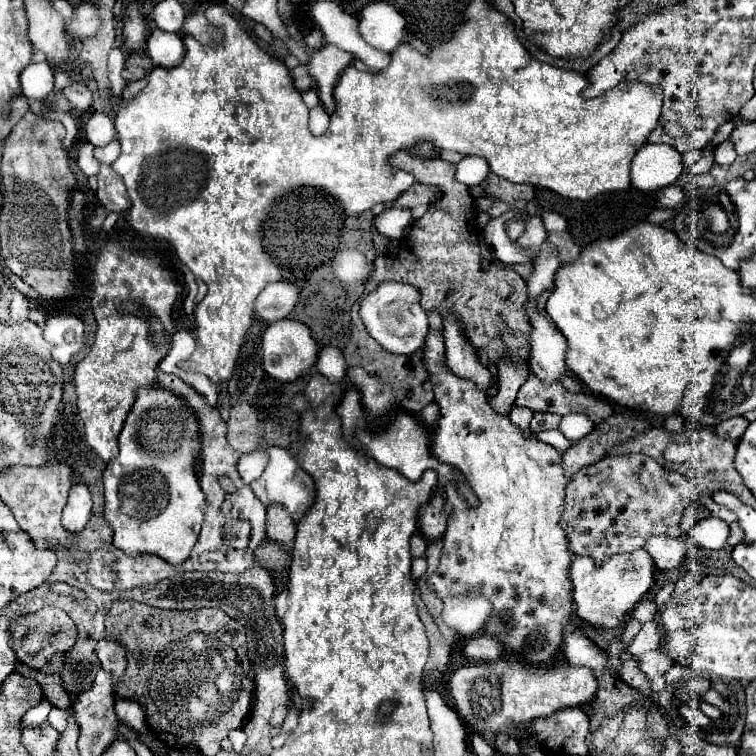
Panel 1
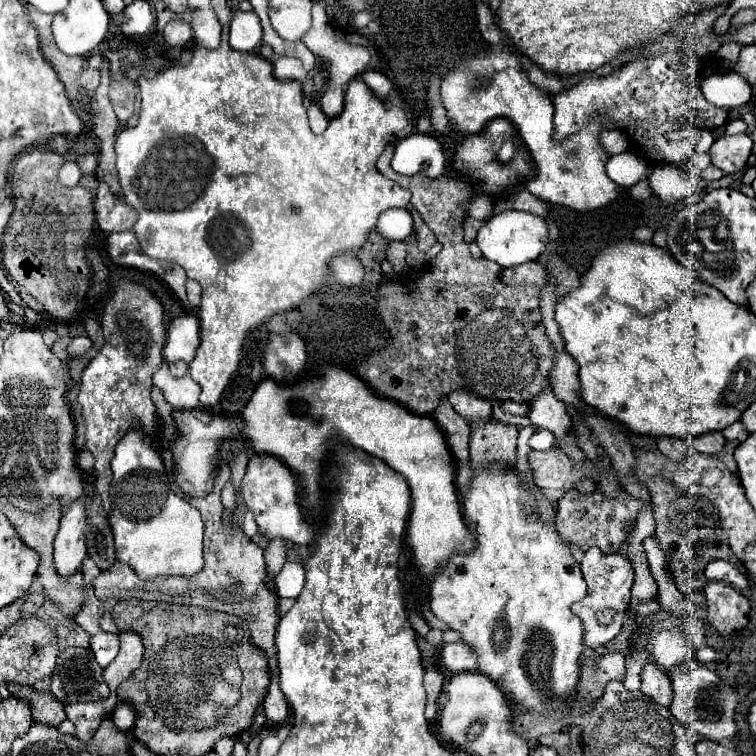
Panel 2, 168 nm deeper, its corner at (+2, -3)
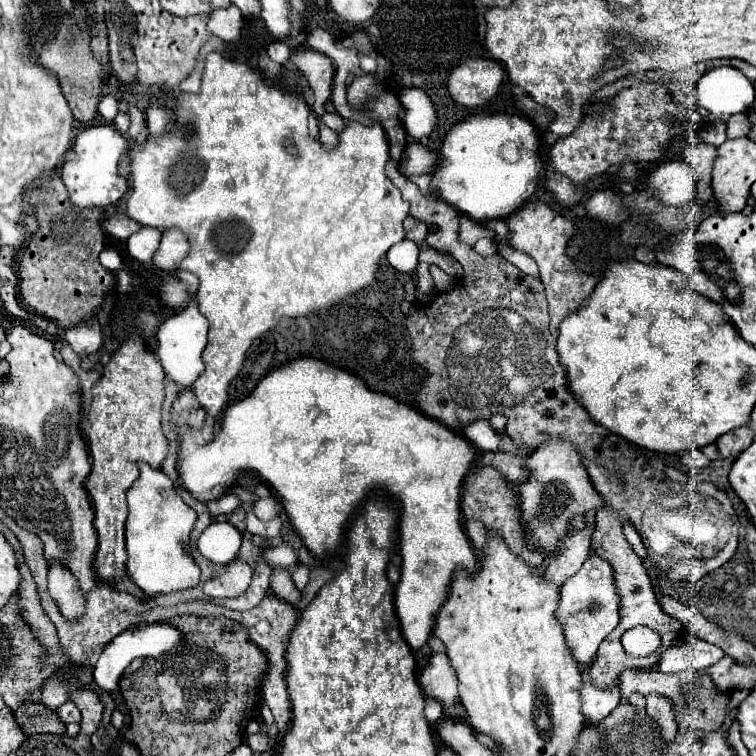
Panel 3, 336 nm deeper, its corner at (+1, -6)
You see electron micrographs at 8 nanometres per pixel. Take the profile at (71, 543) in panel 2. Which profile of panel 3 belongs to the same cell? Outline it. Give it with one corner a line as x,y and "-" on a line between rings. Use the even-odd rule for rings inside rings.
53,562
49,568
49,594
55,598
65,618
79,618
85,610
85,598
79,582
61,562

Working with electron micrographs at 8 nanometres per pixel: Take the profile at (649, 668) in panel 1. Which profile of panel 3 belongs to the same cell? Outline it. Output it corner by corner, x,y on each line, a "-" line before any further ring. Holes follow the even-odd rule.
649,694
649,696
645,696
645,700
647,700
647,714
661,726
663,738
667,742
671,742
677,734
677,722
673,716
673,706
661,694

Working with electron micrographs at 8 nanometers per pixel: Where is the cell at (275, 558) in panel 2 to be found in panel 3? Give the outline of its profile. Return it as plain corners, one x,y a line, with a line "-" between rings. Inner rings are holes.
281,568
281,570
273,570
271,574
271,590
277,598
285,600
287,604
295,604
299,598
301,598
301,592
297,590
293,578
291,578
291,572

